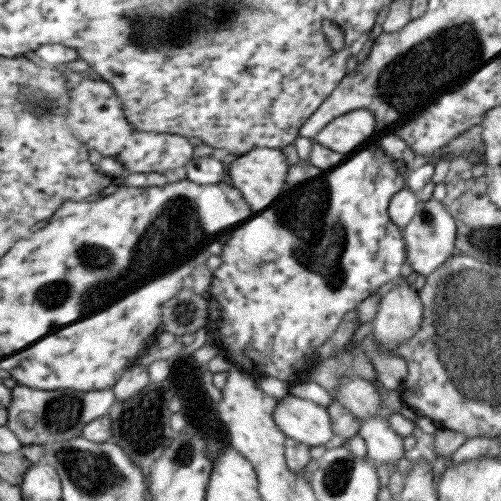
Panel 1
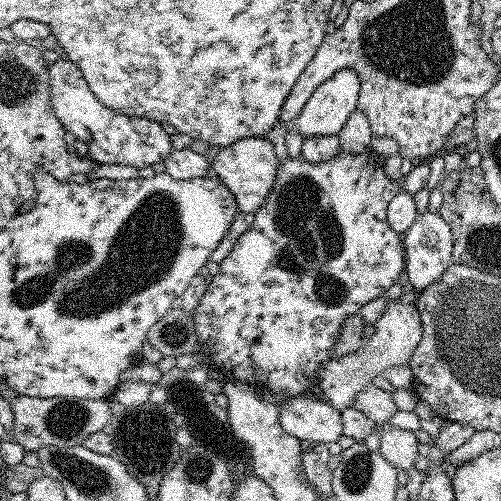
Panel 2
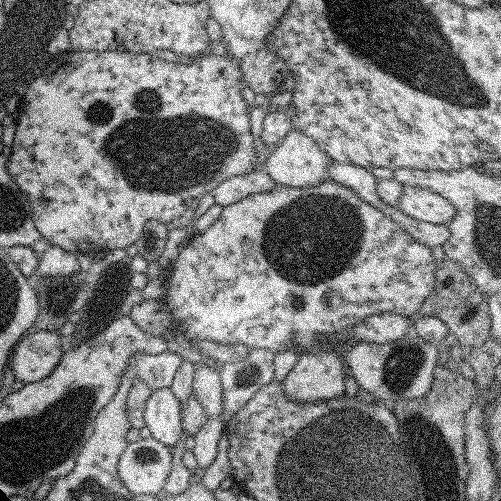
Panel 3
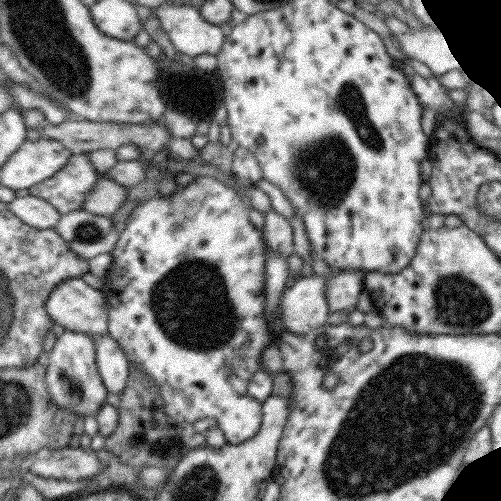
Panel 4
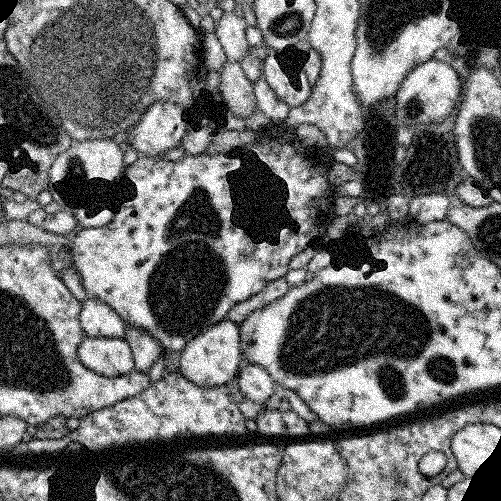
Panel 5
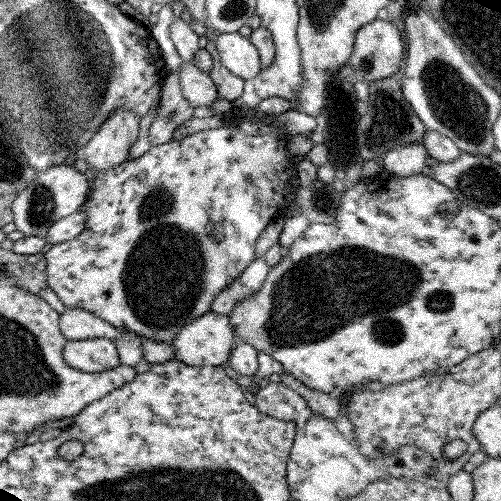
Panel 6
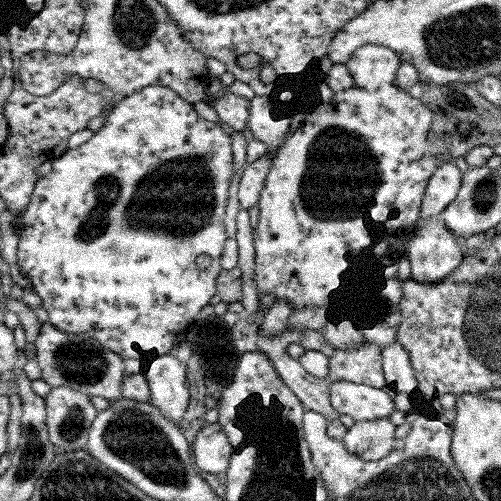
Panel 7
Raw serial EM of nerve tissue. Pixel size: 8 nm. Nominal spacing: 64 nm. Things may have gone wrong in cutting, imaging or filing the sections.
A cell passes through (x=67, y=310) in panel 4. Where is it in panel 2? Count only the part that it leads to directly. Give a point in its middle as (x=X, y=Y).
(x=397, y=335)

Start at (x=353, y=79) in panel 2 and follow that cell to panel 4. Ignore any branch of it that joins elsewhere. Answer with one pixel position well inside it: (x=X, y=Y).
(x=243, y=418)

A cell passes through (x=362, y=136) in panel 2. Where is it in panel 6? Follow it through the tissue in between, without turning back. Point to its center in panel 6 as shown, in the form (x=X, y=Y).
(x=79, y=323)

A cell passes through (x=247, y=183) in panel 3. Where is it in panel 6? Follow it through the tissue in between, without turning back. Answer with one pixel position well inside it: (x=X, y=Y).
(x=253, y=278)

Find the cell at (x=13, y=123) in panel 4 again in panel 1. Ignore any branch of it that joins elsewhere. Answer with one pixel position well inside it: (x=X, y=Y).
(x=345, y=486)

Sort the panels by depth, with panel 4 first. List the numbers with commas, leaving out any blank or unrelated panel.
4, 7, 3, 6, 5, 1, 2

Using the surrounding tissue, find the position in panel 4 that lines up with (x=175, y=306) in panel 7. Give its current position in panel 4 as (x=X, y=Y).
(x=243, y=92)

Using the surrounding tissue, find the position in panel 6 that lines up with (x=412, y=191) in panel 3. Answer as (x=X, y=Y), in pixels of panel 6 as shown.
(x=114, y=368)

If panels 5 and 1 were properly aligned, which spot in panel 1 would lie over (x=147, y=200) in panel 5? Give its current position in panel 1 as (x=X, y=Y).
(x=370, y=245)

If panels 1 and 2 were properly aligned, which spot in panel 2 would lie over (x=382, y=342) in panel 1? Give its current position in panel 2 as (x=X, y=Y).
(x=380, y=347)

